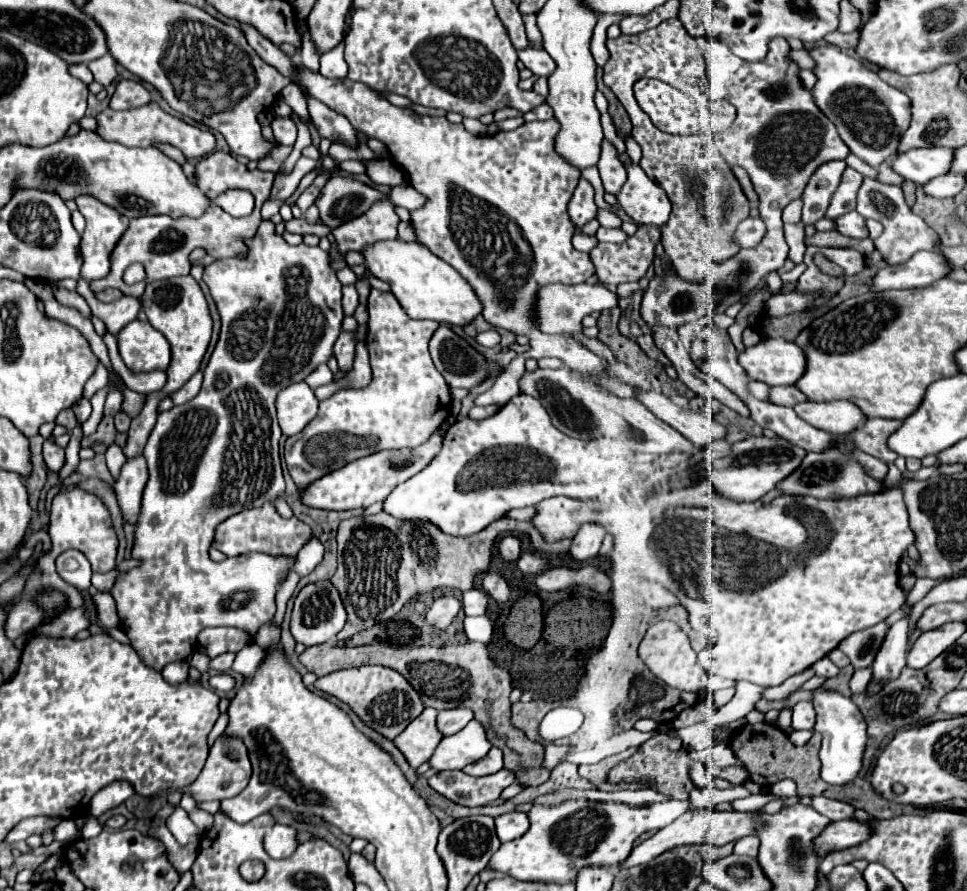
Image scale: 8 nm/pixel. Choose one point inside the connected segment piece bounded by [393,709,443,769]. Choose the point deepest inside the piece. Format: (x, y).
(418, 741)

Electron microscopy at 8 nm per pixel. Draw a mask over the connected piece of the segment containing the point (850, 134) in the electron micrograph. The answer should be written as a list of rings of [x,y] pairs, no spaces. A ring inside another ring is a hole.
[[[833,45],[817,47],[811,51],[811,55],[817,61],[815,75],[819,79],[813,87],[815,103],[835,123],[841,139],[847,143],[851,153],[855,153],[869,165],[879,167],[883,161],[897,153],[901,135],[909,127],[909,97],[903,91],[881,81],[879,75],[865,67],[861,61],[853,59],[851,55]]]

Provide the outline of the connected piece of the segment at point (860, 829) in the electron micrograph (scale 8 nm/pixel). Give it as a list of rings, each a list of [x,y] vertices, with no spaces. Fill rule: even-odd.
[[[835,821],[829,823],[823,833],[813,839],[813,851],[817,857],[825,857],[829,851],[839,851],[843,847],[859,845],[869,837],[867,823],[861,821]]]

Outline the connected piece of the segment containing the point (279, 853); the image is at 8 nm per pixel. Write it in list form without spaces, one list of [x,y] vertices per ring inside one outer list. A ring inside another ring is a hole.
[[[275,825],[265,835],[265,851],[273,859],[287,859],[295,853],[297,847],[299,847],[297,829],[291,825]]]

